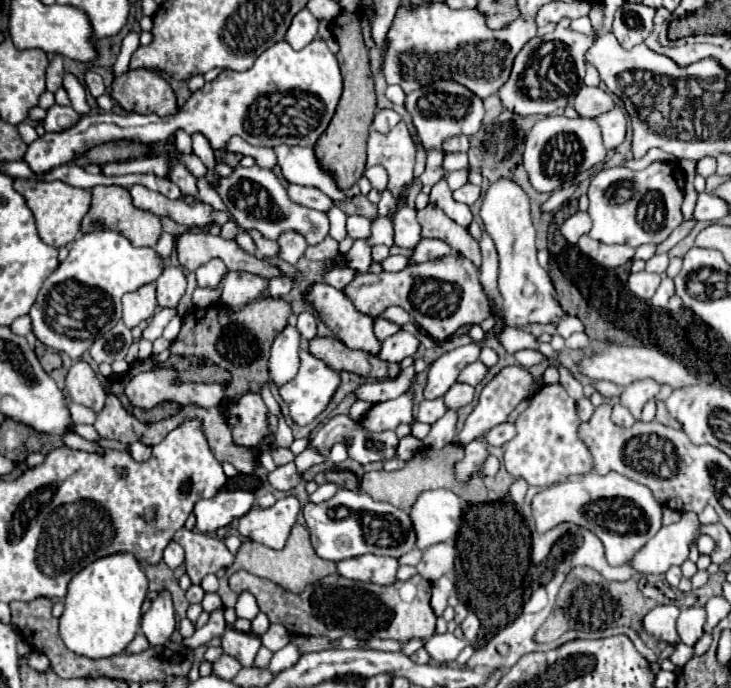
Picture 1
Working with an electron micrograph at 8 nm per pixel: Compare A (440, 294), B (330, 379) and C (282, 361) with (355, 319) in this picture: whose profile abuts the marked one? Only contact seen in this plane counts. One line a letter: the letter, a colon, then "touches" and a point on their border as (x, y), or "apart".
A: touches (355, 306)
B: apart
C: apart

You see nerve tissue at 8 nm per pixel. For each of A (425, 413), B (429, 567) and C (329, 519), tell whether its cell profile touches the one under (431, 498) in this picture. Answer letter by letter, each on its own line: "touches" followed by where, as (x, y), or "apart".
A: apart
B: touches (439, 542)
C: touches (412, 527)

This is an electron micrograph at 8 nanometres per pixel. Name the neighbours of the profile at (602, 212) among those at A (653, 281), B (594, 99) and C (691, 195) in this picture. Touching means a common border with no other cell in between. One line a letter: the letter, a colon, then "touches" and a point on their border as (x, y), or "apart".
A: apart
B: apart
C: touches (682, 199)

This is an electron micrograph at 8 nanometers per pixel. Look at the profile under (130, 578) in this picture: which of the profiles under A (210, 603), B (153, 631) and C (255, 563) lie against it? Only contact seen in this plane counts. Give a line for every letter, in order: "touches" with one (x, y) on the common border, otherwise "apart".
A: apart
B: touches (139, 622)
C: apart

